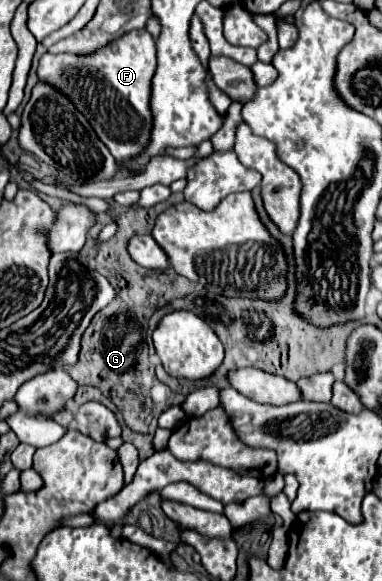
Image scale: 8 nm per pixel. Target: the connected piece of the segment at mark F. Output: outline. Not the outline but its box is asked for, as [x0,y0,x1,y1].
[38,31,156,163]

